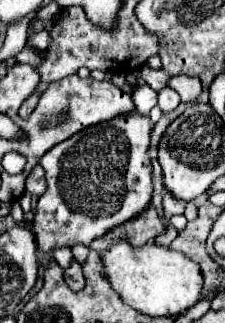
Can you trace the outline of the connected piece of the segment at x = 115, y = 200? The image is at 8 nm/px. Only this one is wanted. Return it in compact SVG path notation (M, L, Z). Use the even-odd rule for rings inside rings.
M126 113L126 117L116 117L114 121L106 121L106 125L94 125L90 129L82 129L82 133L74 133L66 141L54 145L44 157L40 165L46 171L48 189L38 199L36 215L30 223L38 247L50 257L52 251L60 245L90 245L96 237L102 237L110 227L120 225L128 219L134 219L142 213L152 199L152 163L148 157L152 121L142 113Z

